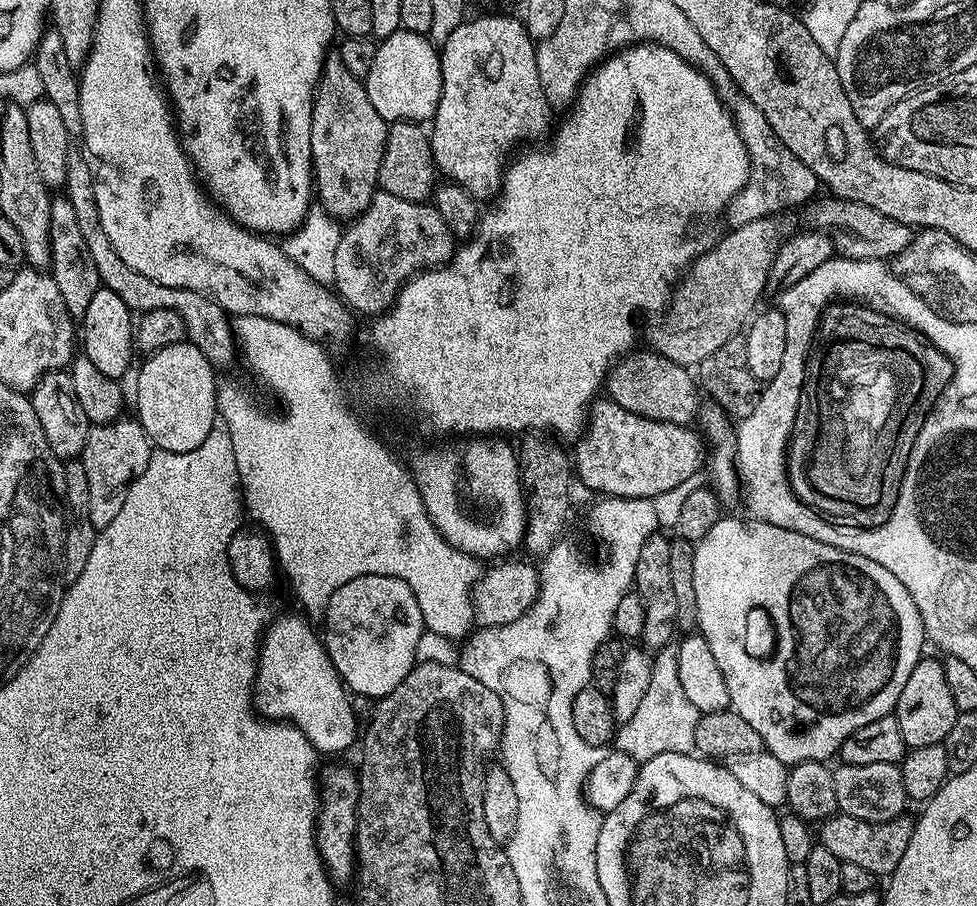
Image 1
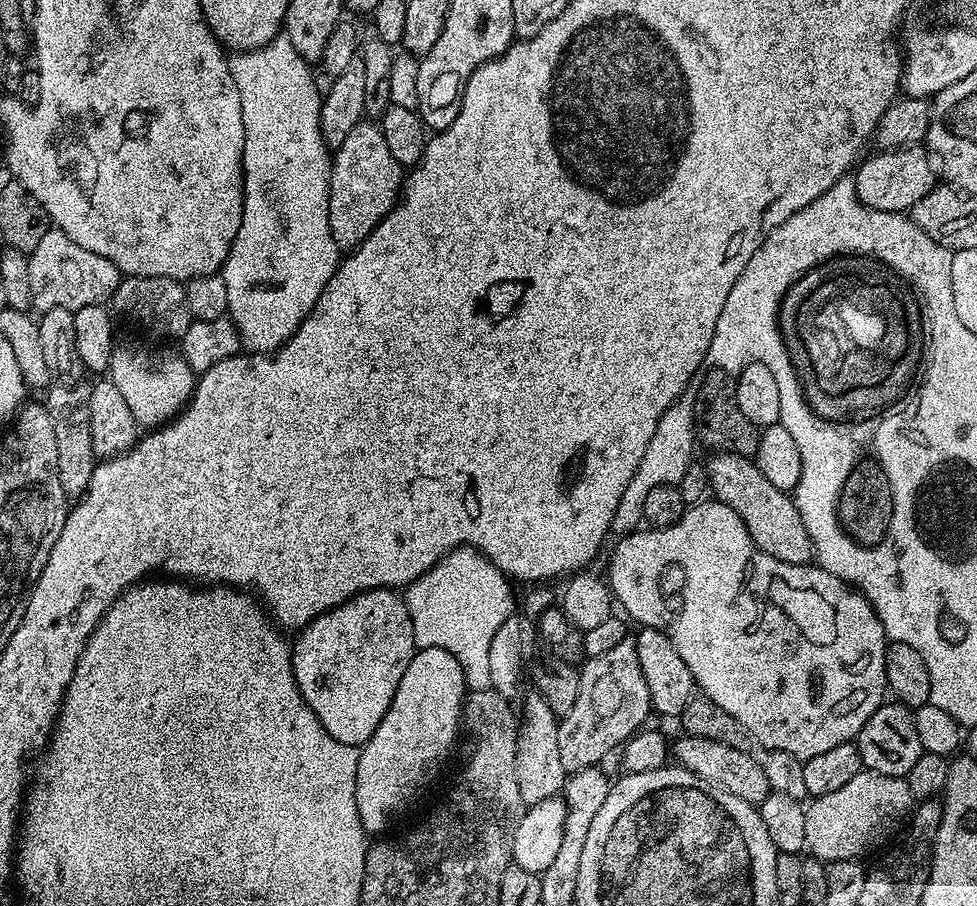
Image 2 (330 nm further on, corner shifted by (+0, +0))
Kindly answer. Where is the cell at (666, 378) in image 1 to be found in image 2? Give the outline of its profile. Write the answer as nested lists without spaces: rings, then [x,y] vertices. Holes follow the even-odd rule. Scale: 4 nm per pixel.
[[[717,452],[709,457],[706,469],[711,495],[738,514],[746,526],[749,541],[778,562],[809,563],[813,559],[812,543],[791,495],[778,490],[778,486],[774,486],[774,482],[770,482],[770,478],[758,470],[755,459],[729,452]]]

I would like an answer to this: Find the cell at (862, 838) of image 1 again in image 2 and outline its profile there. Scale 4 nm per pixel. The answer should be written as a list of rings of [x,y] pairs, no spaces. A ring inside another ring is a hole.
[[[680,734],[676,744],[671,745],[671,755],[675,763],[687,772],[693,772],[697,780],[706,782],[711,788],[734,794],[734,798],[742,798],[742,802],[758,806],[770,791],[766,782],[763,763],[751,756],[751,751],[743,748],[731,748],[722,742],[710,742],[710,738],[698,738]]]

